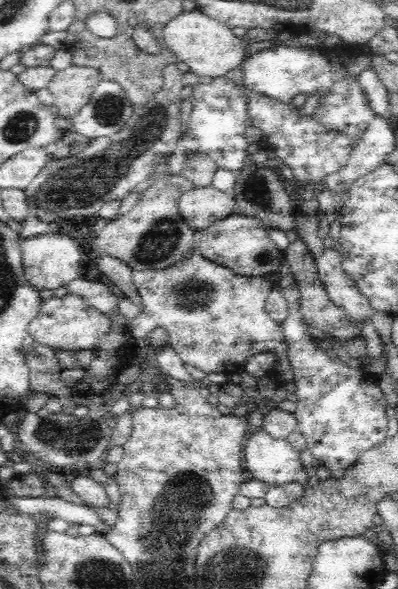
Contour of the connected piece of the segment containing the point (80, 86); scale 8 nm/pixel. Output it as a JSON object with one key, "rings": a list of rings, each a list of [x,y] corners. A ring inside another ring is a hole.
{"rings":[[[70,66],[64,70],[57,71],[54,79],[48,84],[47,89],[52,93],[53,105],[59,110],[58,116],[72,119],[92,99],[96,86],[101,82],[100,73],[95,68]]]}

